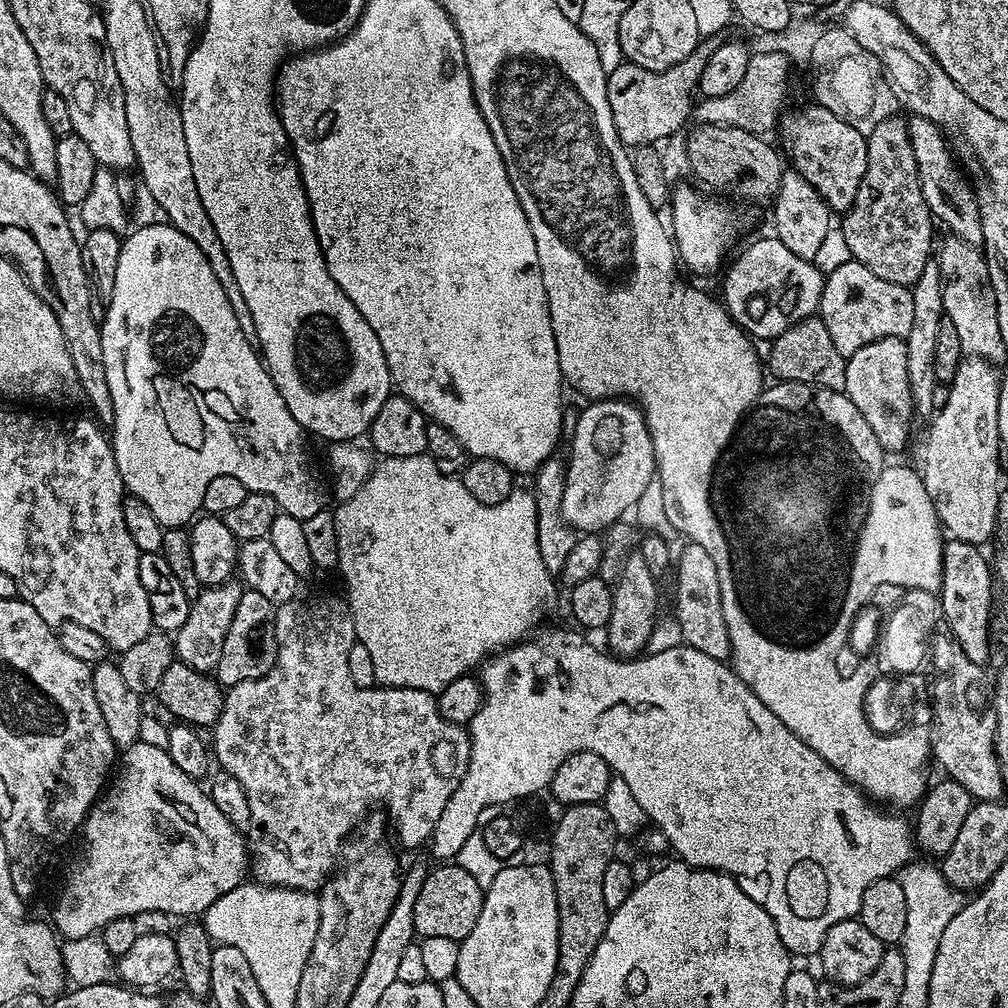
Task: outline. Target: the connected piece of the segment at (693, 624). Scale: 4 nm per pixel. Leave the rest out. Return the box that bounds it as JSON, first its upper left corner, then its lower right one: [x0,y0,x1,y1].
[674,542,732,661]

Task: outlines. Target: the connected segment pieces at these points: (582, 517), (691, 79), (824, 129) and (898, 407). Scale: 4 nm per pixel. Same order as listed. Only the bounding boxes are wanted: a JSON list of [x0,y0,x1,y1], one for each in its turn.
[[562,398,657,534],[608,39,716,149],[778,102,868,214],[844,337,914,450]]

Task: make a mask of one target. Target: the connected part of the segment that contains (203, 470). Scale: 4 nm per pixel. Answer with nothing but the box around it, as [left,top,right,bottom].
[99,222,324,528]

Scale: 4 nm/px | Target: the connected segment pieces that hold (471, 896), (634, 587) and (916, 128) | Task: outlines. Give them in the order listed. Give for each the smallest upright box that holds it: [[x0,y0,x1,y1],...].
[[414,862,485,941],[606,550,660,658],[906,115,984,246]]

